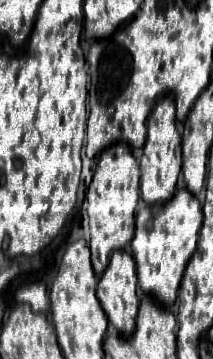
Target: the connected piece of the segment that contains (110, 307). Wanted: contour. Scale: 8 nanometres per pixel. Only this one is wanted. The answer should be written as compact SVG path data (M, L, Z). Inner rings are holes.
M116 251L98 281L98 299L120 335L134 333L140 305L136 287L136 265L132 255L126 251Z

